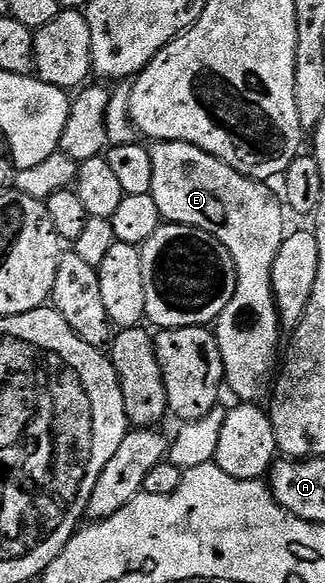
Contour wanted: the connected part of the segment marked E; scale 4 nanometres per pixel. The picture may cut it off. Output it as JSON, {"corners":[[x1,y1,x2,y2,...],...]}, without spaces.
{"corners":[[161,141,151,149,153,159,153,187,150,194,157,203,159,216,164,222,172,225,188,225,197,227,209,235,213,235,233,255,233,263,237,267,237,291,233,291,233,299,229,299,229,307,221,311,218,321,214,322,213,332,221,347,221,363,223,364,223,379,228,390,239,396,243,403,255,403,263,392,268,392,272,380,271,368,275,365,275,356,280,356,279,304,275,302,273,291,273,267,283,246,284,206,280,198,267,190,268,186,261,181,252,181,243,177,236,169,230,169,223,161,213,155,201,151,195,145,184,141]]}

